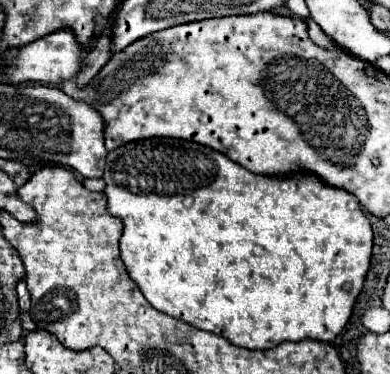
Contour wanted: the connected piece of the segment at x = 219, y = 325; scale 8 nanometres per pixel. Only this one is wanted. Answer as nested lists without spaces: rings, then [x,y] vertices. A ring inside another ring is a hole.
[[[141,140],[125,144],[113,152],[107,154],[107,166],[103,176],[107,188],[107,200],[109,200],[109,214],[123,220],[125,230],[121,236],[121,260],[127,266],[129,276],[137,282],[139,290],[147,298],[147,302],[173,318],[179,318],[199,330],[213,332],[217,336],[223,336],[235,346],[245,346],[249,350],[269,350],[275,348],[281,342],[293,340],[321,340],[321,342],[333,342],[345,324],[349,322],[349,316],[353,312],[355,300],[361,294],[369,264],[371,264],[371,250],[373,250],[373,230],[371,222],[361,210],[359,200],[339,188],[331,188],[317,180],[315,176],[307,174],[295,174],[289,178],[271,178],[271,176],[257,176],[245,168],[241,168],[237,162],[229,160],[225,154],[219,154],[207,146],[201,146],[197,142],[185,142],[185,140]]]

